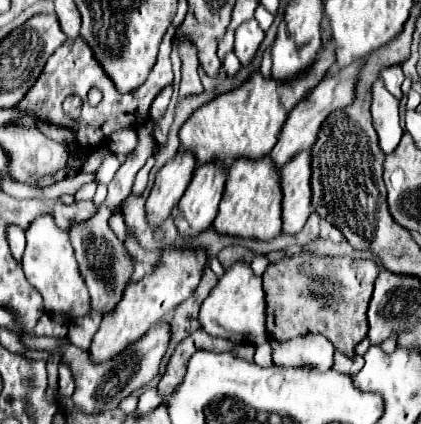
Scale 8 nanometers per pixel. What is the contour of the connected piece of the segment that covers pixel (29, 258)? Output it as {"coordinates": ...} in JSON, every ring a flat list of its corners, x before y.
{"coordinates":[[39,216,29,230,27,236,27,248,23,254,23,272,31,286,39,290,39,294,45,300,45,310,49,312,69,312,73,318,85,316,91,312,89,294,85,288,85,282,81,278,81,272,77,268,77,260,73,256,73,246,69,242,69,234,59,230,51,216]]}

